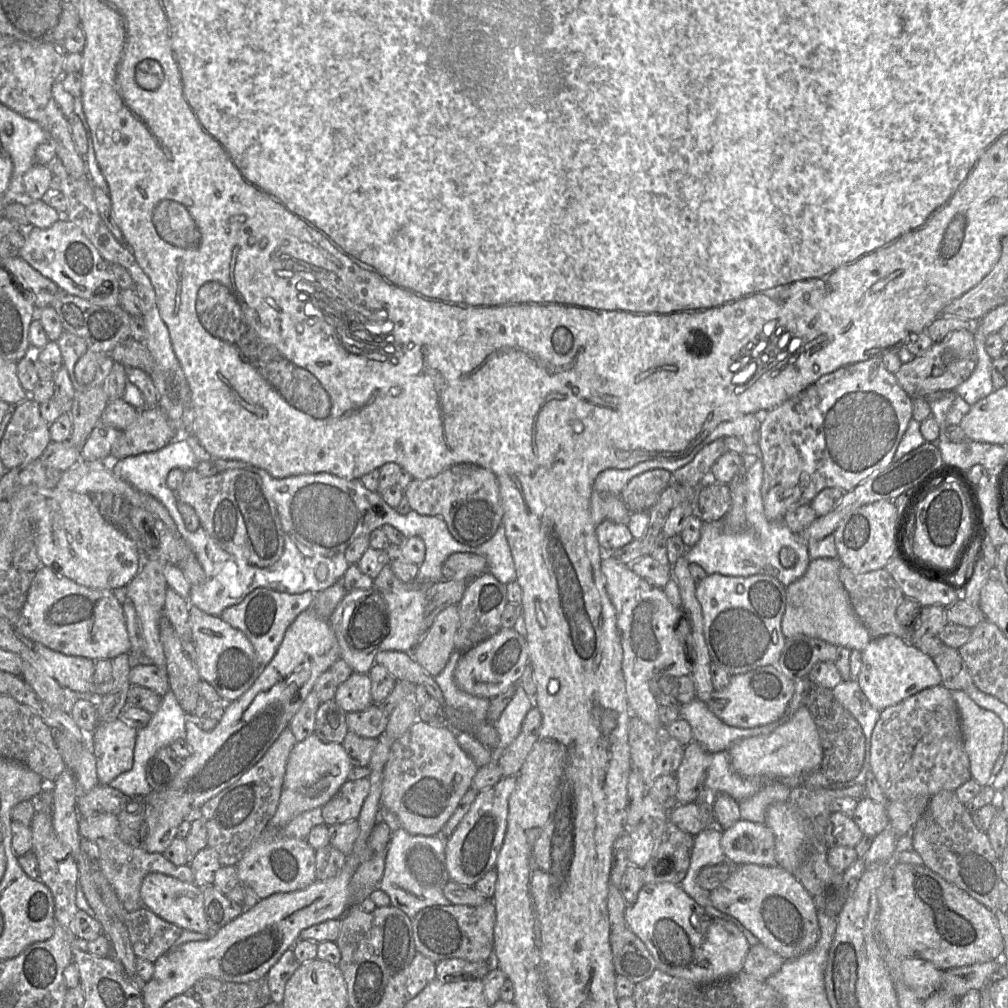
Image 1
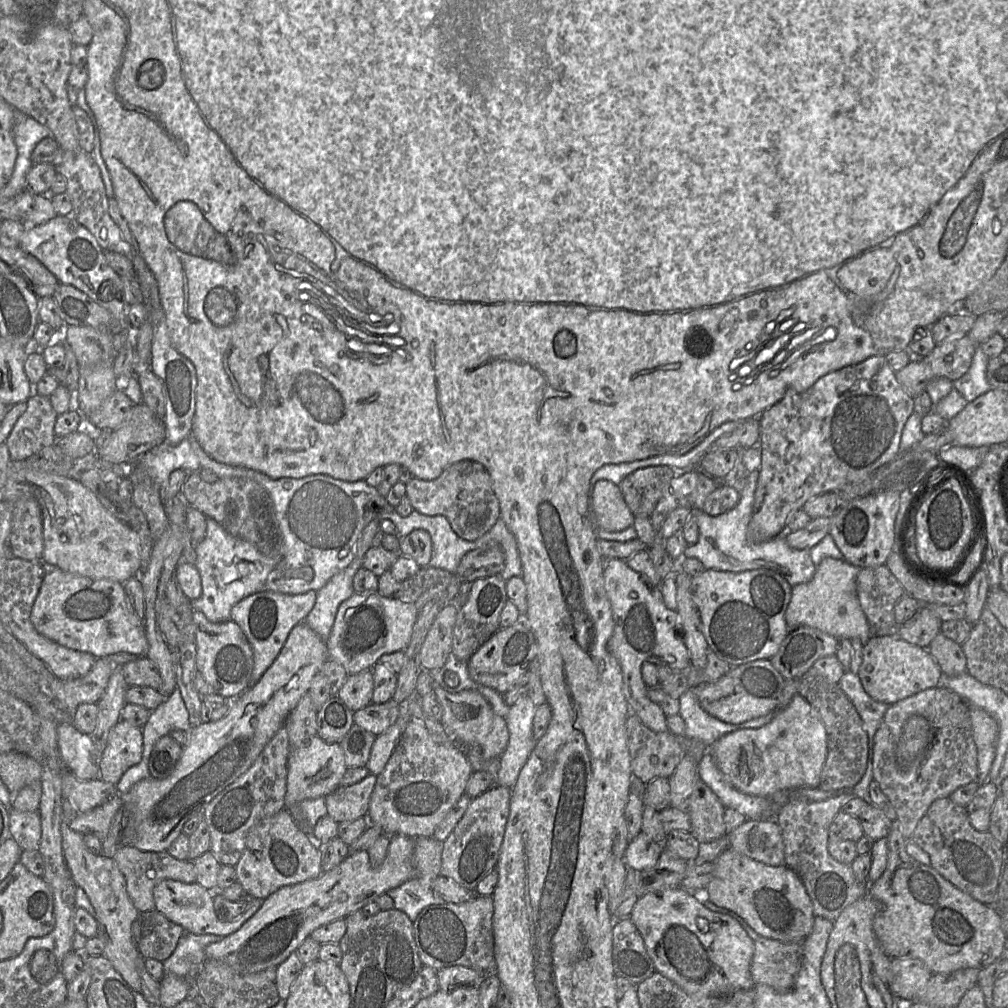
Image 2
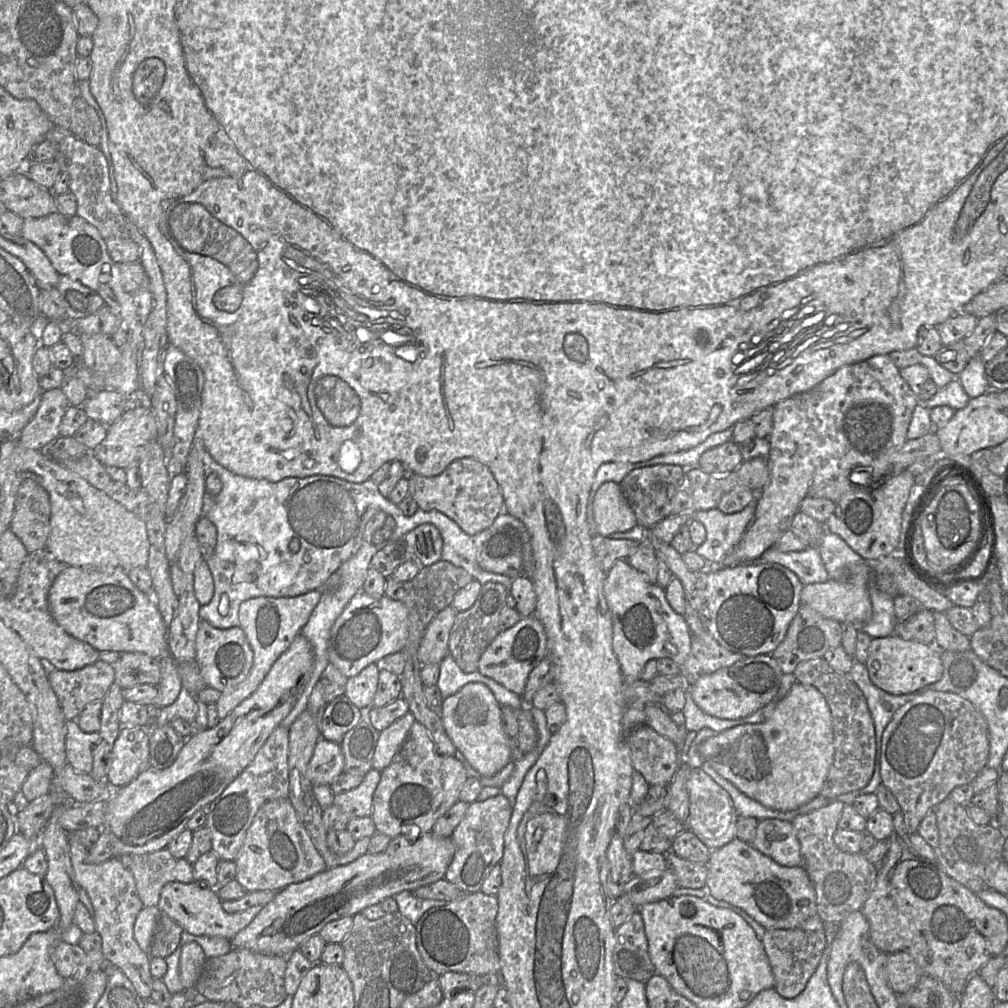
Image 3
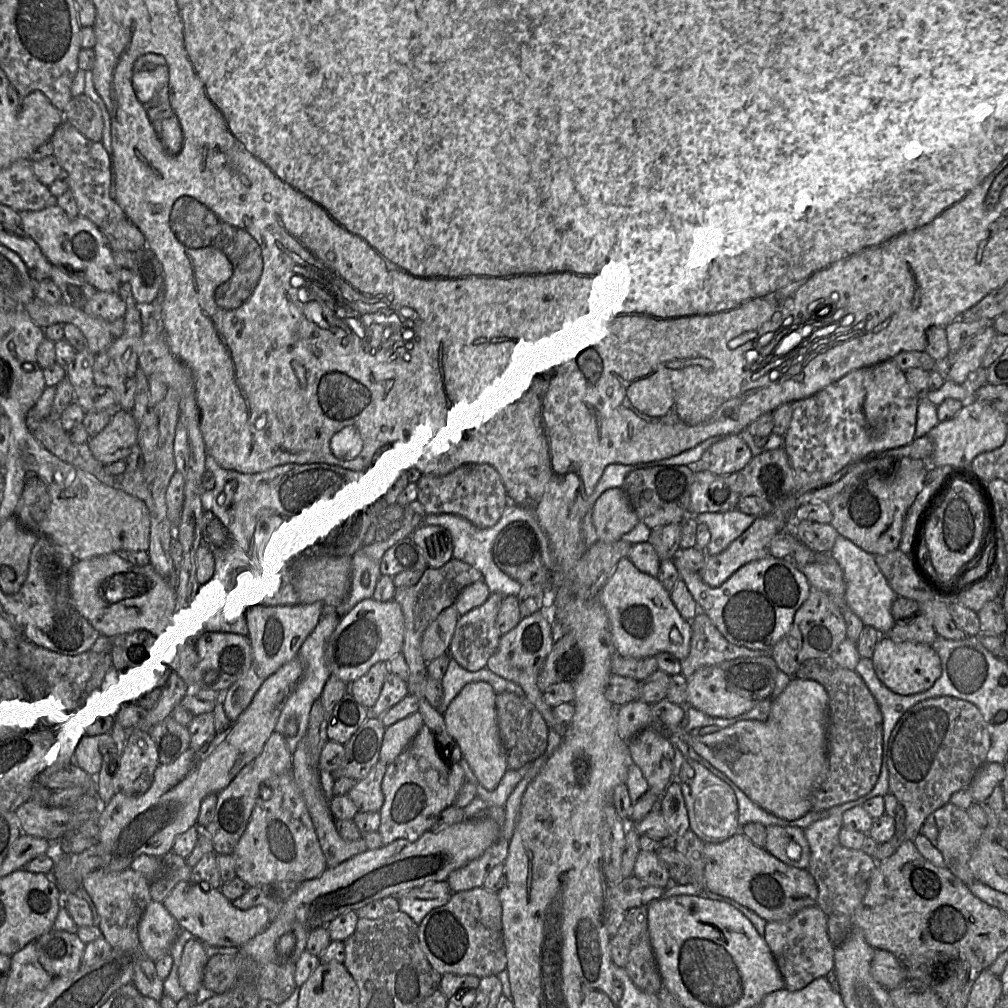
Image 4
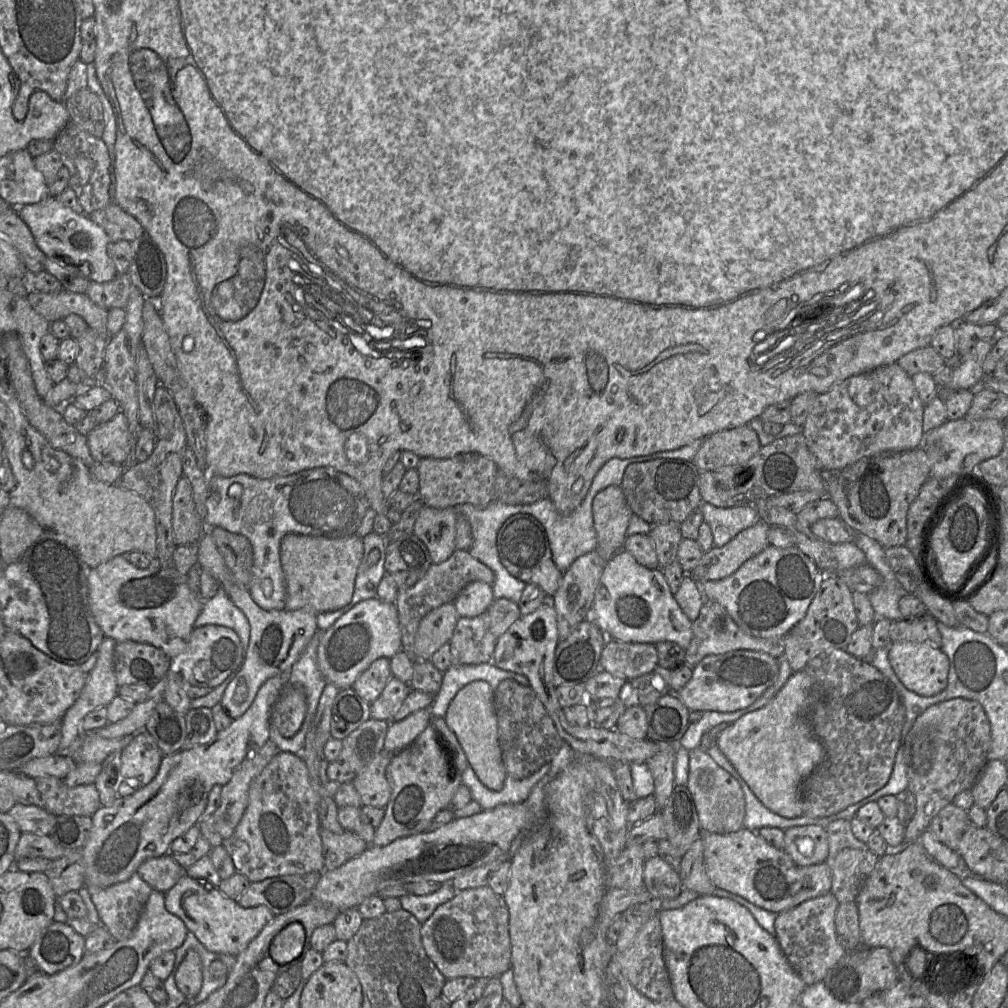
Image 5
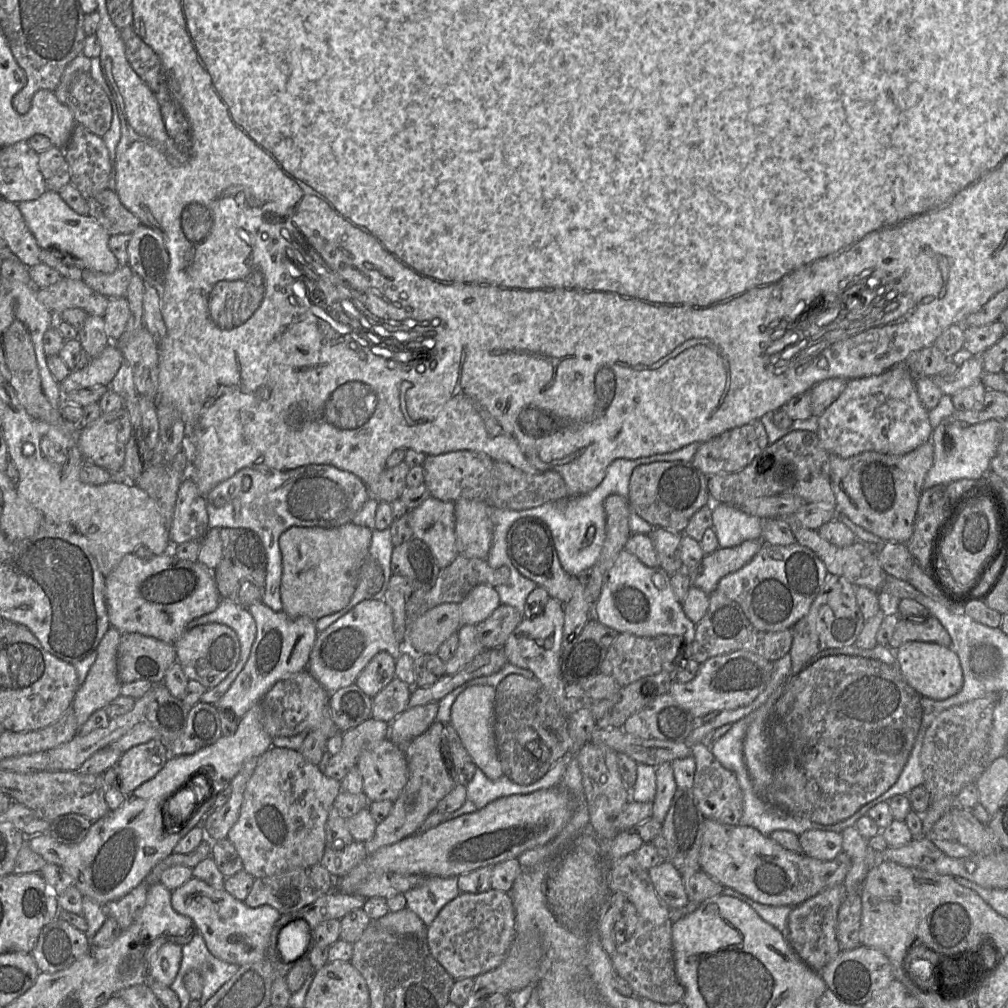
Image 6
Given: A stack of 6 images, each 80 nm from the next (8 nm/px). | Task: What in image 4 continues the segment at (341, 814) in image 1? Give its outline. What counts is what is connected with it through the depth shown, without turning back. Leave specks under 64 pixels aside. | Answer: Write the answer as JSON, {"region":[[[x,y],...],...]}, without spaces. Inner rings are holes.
{"region":[[[378,761],[367,776],[357,781],[347,792],[358,811],[379,812],[384,803],[381,785],[386,769],[387,765]]]}

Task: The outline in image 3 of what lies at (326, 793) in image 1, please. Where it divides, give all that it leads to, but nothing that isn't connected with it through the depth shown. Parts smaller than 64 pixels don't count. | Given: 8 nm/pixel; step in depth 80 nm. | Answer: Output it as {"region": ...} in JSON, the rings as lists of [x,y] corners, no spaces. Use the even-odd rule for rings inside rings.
{"region":[[[322,737],[315,745],[307,768],[307,778],[315,785],[331,785],[343,773],[344,755],[339,743]]]}

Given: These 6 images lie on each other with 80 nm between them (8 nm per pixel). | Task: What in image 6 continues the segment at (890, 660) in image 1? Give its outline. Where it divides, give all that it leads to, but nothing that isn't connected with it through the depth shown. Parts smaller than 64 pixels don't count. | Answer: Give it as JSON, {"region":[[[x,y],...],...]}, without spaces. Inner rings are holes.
{"region":[[[907,642],[894,652],[901,674],[921,697],[945,700],[961,690],[963,671],[958,655],[951,648],[929,642]]]}

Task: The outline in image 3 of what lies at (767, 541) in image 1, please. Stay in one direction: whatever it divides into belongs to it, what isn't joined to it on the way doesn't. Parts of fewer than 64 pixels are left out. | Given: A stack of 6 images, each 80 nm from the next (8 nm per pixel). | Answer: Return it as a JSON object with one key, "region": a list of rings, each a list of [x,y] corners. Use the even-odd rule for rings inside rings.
{"region":[[[756,501],[743,510],[725,514],[717,508],[701,510],[692,515],[706,530],[706,539],[693,550],[709,564],[718,564],[742,539],[756,511]],[[816,546],[796,552],[781,552],[771,547],[754,562],[780,564],[794,572],[804,585],[823,583],[830,579]]]}

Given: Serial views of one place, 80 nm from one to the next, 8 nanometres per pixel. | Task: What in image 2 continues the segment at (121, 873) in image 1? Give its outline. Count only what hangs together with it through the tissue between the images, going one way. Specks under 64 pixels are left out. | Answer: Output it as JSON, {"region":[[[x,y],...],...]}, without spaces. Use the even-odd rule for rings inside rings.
{"region":[[[121,796],[110,799],[85,813],[75,813],[69,822],[70,828],[81,835],[91,834],[103,840],[115,815],[122,808]],[[124,845],[116,851],[112,858],[124,876],[127,893],[140,914],[155,910],[153,889],[160,881],[165,879],[184,883],[194,883],[196,881],[193,861],[176,859],[167,851],[141,851],[132,845]]]}

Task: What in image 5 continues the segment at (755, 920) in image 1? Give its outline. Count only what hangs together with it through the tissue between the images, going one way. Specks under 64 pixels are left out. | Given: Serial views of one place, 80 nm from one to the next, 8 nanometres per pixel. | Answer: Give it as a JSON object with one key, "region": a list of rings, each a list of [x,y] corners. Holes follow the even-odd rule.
{"region":[[[745,828],[729,834],[701,831],[701,839],[705,871],[716,888],[741,896],[764,910],[780,914],[831,890],[831,870],[825,862],[799,866],[786,852],[769,845],[757,832]]]}

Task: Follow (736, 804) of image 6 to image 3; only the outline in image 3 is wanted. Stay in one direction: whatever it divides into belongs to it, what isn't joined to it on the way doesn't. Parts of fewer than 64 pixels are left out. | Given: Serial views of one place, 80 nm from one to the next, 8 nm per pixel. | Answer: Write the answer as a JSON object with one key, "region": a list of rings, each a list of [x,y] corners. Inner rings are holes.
{"region":[[[690,768],[687,781],[689,814],[686,828],[710,850],[718,849],[736,837],[737,813],[729,793],[701,768]]]}

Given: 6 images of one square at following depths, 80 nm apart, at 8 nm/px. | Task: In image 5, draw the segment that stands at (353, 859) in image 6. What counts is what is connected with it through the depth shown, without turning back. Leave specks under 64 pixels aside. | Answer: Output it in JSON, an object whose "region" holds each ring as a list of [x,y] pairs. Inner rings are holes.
{"region":[[[320,826],[325,870],[334,870],[364,852],[369,844],[356,833],[335,834]]]}

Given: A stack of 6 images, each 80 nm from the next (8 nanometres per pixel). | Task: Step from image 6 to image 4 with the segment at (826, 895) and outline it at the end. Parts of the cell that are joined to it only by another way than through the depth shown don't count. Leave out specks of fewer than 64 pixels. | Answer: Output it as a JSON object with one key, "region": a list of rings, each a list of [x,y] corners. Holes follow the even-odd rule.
{"region":[[[814,905],[801,909],[786,920],[766,924],[764,939],[784,978],[785,989],[798,991],[813,980],[833,973],[836,946],[829,938],[827,922],[828,916]]]}

